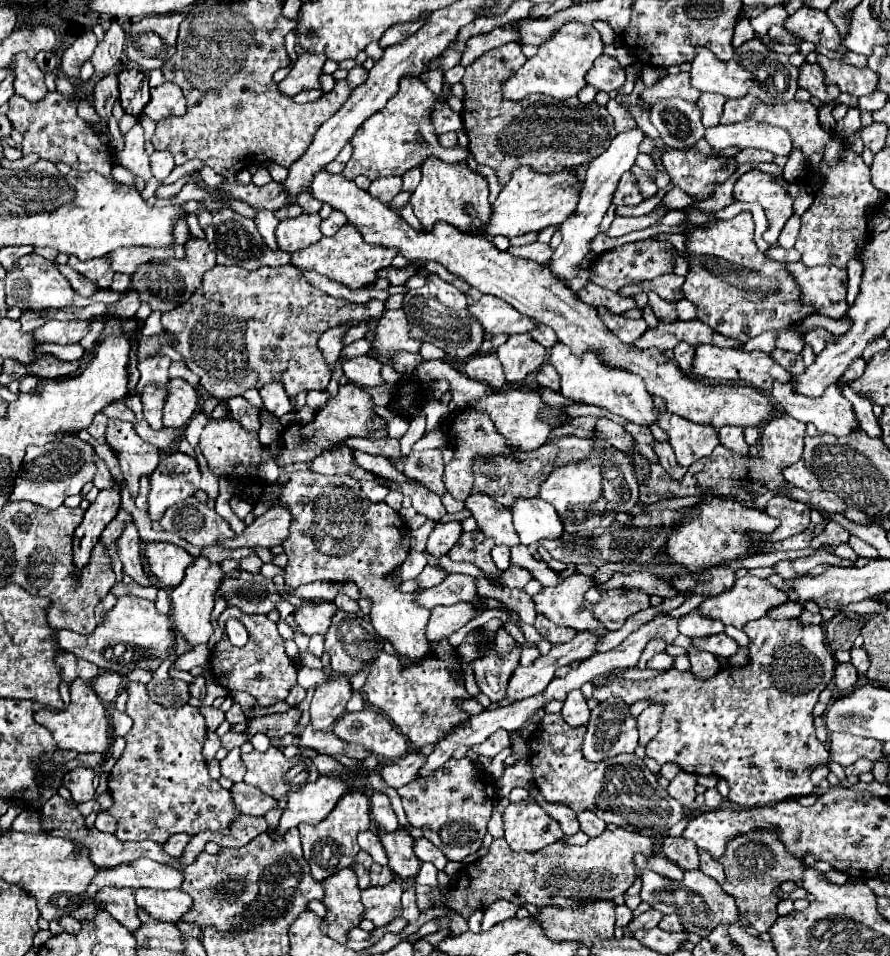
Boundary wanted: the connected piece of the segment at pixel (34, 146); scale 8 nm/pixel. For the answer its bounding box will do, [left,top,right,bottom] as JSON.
[8,91,114,177]

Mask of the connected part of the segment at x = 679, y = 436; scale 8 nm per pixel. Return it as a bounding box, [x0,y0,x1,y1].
[654,398,718,467]

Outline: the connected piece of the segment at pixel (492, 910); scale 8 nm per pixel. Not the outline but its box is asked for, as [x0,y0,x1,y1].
[482,899,518,931]

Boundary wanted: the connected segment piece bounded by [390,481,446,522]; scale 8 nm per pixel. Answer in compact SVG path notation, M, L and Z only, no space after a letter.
M390 481L390 483L392 483L394 491L400 491L402 495L408 495L412 499L412 507L427 519L438 522L446 514L441 497L426 489L422 484L412 483L412 485L408 485L408 483L396 483L396 481Z

